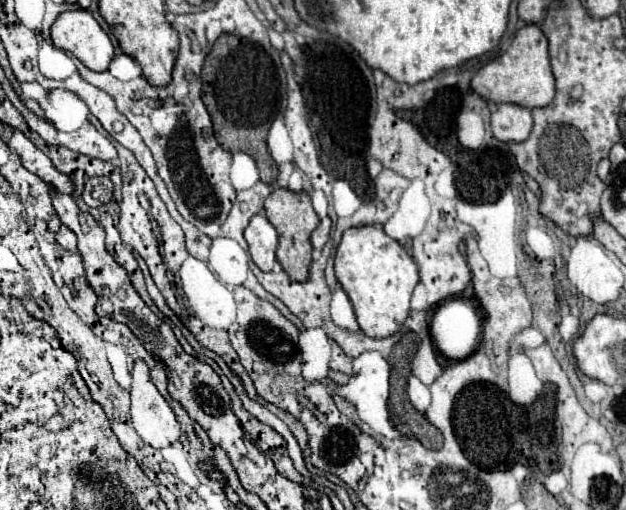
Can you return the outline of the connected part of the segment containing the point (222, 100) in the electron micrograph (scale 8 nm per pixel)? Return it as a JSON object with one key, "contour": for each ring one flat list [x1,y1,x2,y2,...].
{"contour":[[222,33,214,41,202,67,202,101,214,121,214,135,222,149,252,155,260,169,260,179,272,183,278,167,268,153,266,135,280,111,280,83,270,55,248,39]]}

